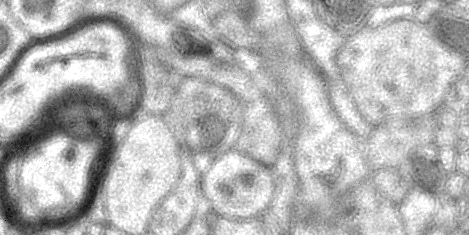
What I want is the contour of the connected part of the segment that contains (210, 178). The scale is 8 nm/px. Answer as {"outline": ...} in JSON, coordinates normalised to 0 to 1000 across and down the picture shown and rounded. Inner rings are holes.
{"outline":[[[490,634],[446,715],[431,762],[431,804],[452,868],[452,894],[467,919],[533,932],[571,889],[582,838],[584,770],[576,715]]]}

